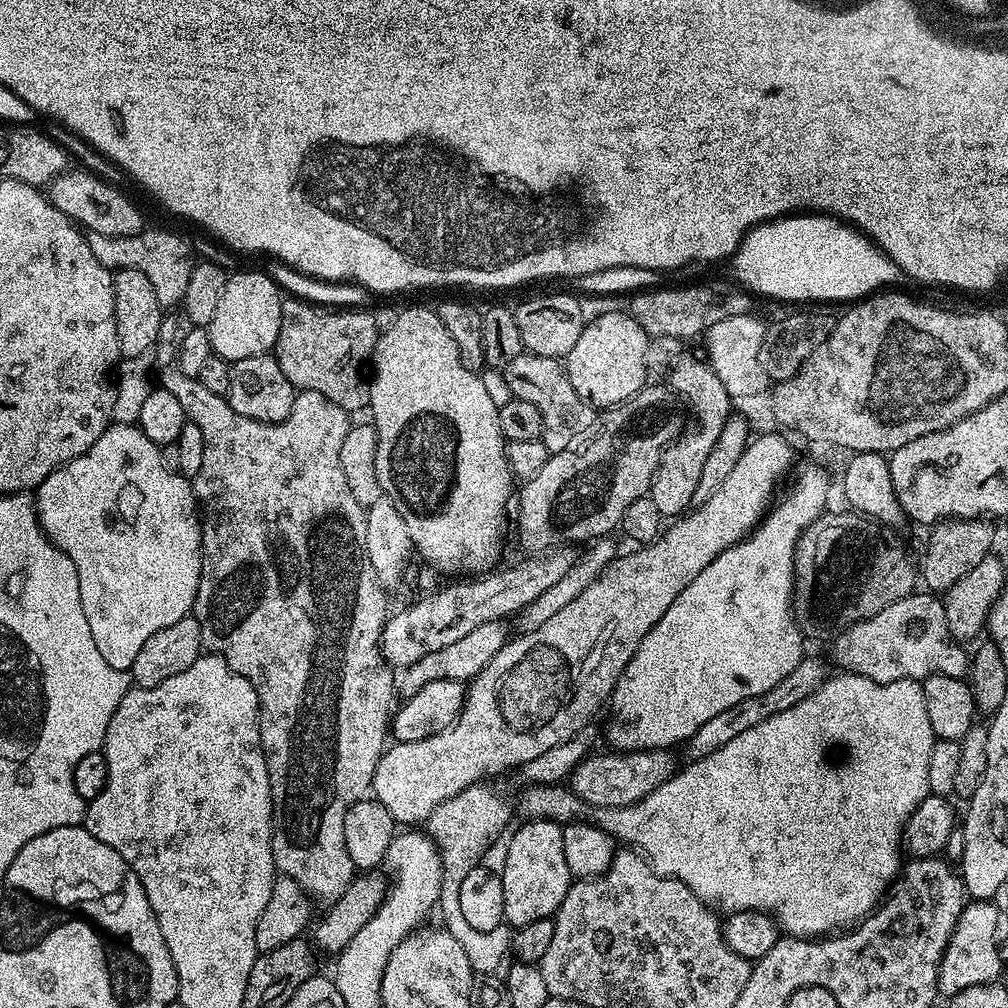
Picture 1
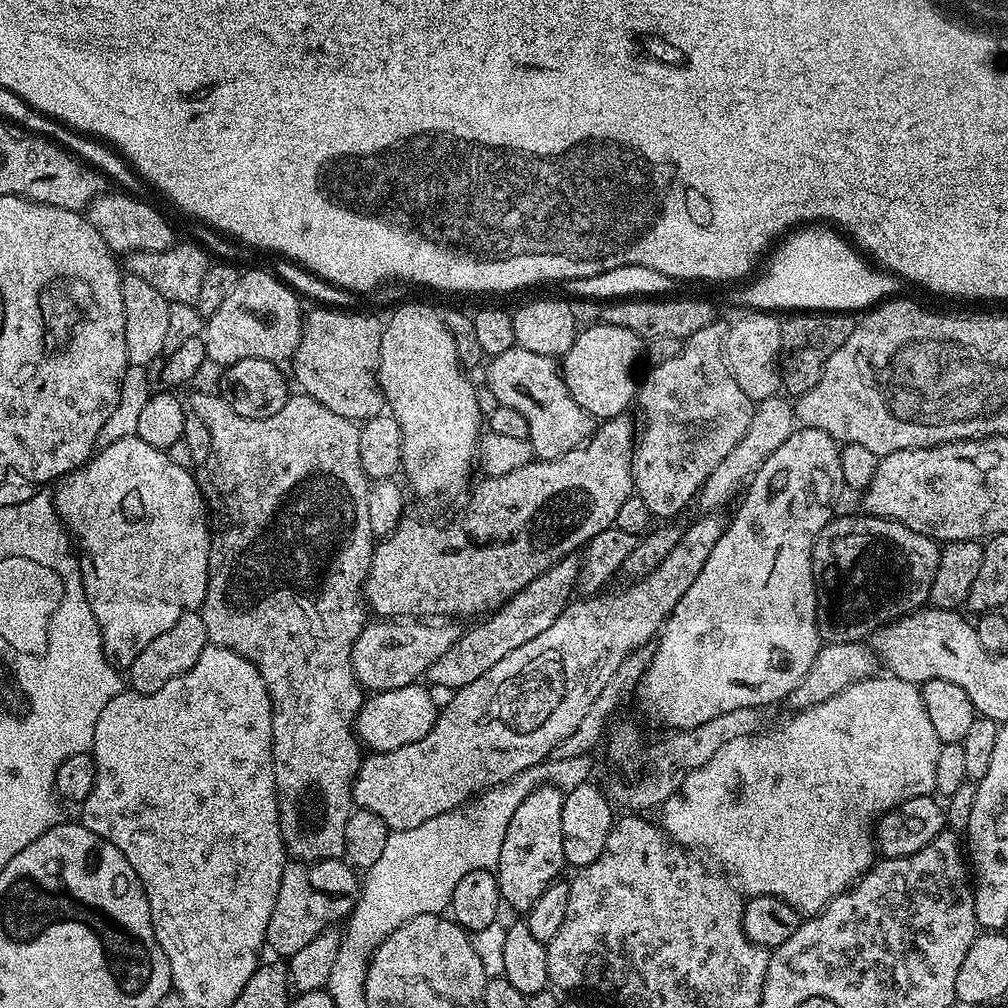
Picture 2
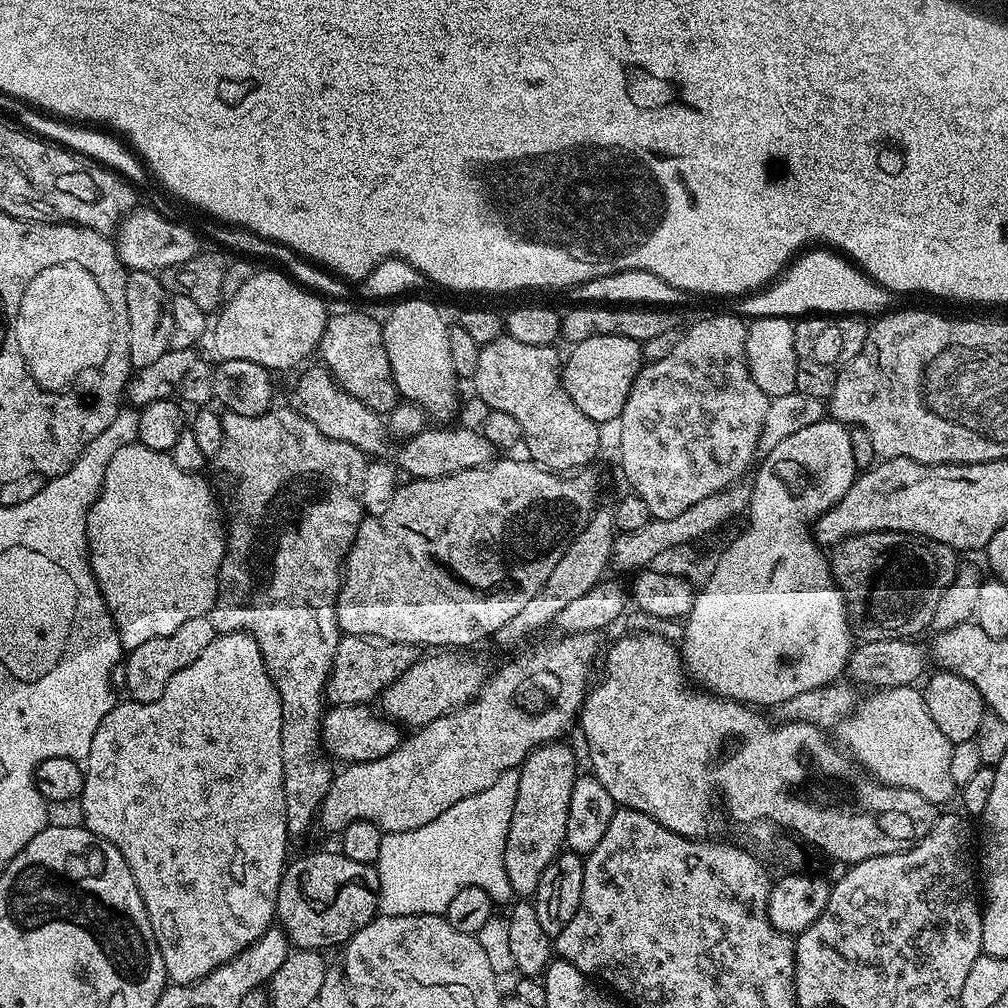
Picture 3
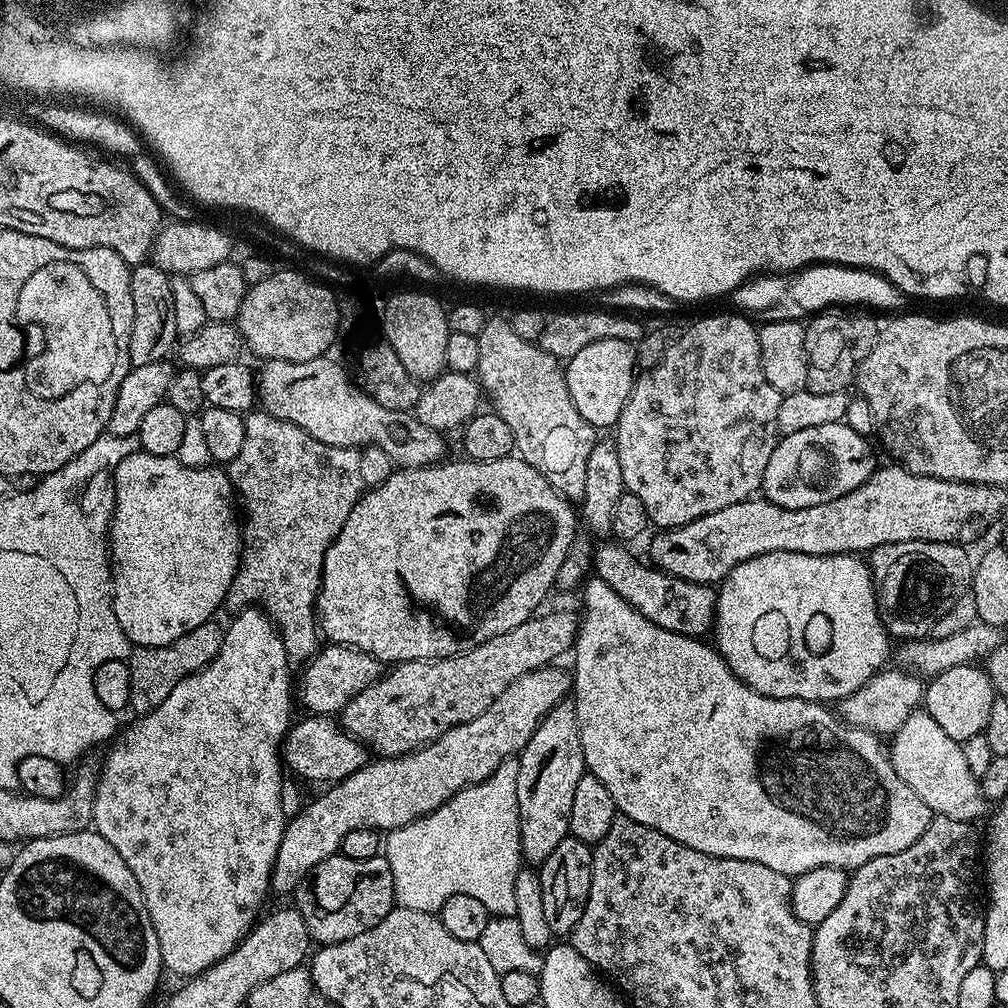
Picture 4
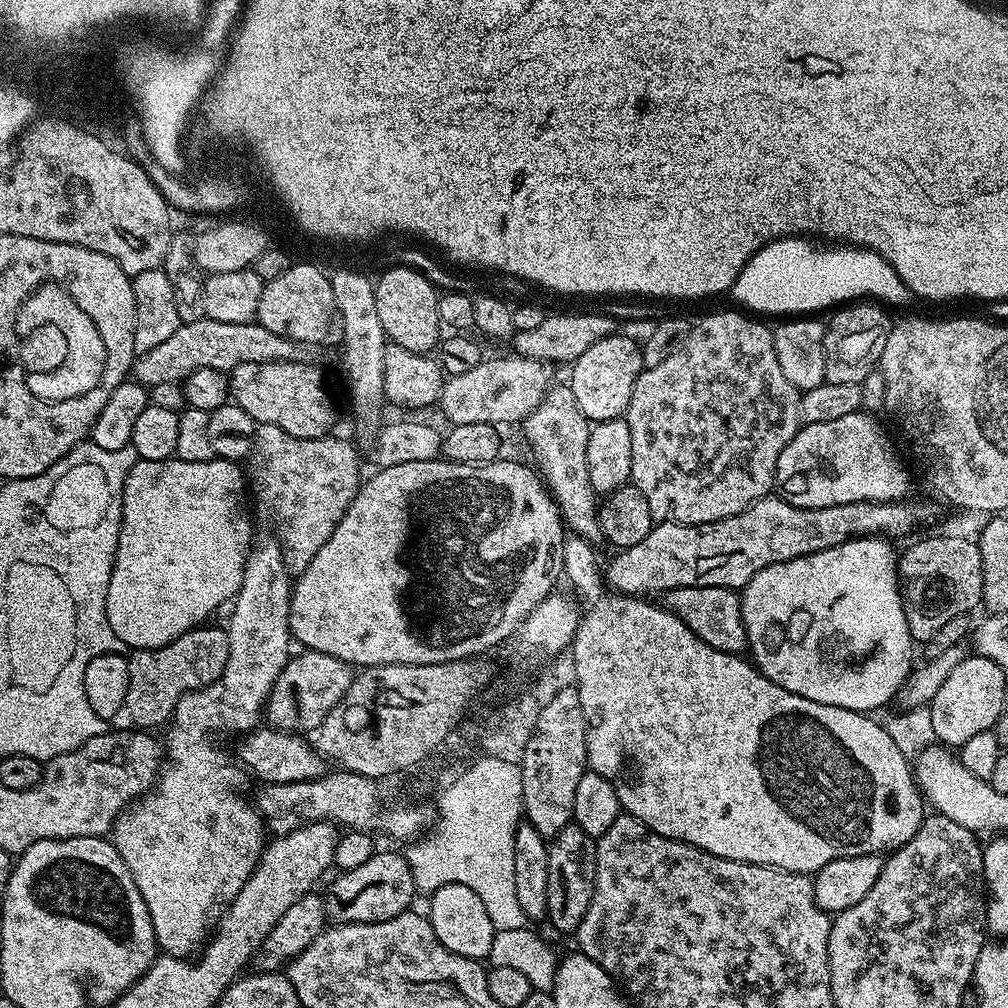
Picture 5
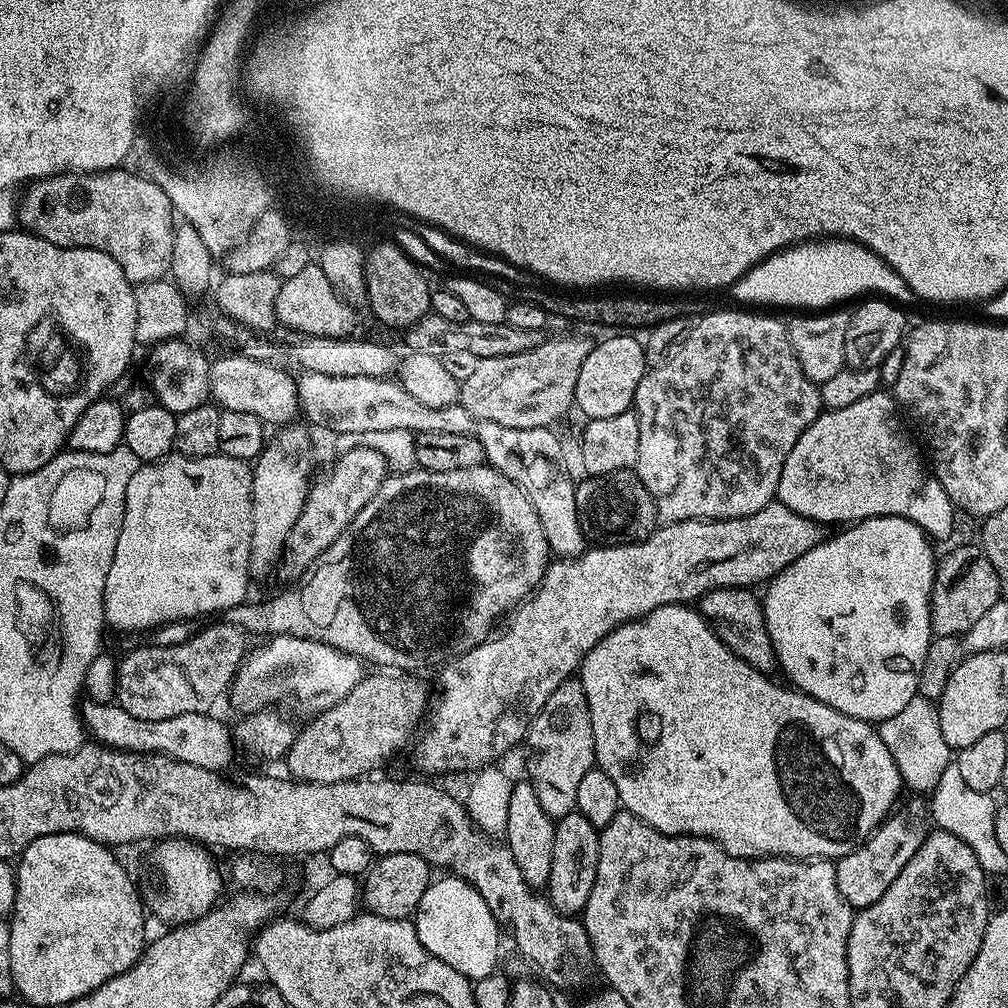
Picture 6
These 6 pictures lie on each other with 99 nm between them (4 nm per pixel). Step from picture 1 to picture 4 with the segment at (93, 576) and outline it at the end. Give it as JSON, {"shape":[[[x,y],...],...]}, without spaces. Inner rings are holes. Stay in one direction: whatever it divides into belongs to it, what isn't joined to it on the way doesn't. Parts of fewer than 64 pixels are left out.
{"shape":[[[143,450],[130,454],[118,462],[115,474],[116,482],[116,508],[112,512],[112,527],[110,529],[110,559],[113,563],[112,575],[114,587],[112,589],[112,605],[114,615],[118,617],[118,626],[126,634],[126,638],[138,648],[157,648],[166,646],[182,634],[194,630],[198,626],[209,623],[212,616],[228,599],[228,591],[234,582],[234,574],[240,565],[240,550],[242,547],[242,520],[238,515],[238,500],[234,495],[232,479],[227,471],[220,466],[207,468],[191,468],[182,466],[182,462],[175,456],[155,456]]]}

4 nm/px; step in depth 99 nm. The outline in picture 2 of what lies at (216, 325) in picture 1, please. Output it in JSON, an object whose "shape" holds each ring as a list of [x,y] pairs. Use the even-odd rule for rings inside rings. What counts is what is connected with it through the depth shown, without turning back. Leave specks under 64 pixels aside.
{"shape":[[[271,271],[244,272],[240,281],[226,294],[222,306],[204,321],[202,339],[209,360],[227,366],[246,358],[273,362],[287,361],[296,353],[304,329],[300,312],[301,297]]]}

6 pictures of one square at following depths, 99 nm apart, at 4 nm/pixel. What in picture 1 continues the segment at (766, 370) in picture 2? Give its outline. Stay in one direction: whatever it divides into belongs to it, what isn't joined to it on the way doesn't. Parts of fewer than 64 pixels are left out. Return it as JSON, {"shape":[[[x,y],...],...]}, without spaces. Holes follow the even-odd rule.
{"shape":[[[755,314],[746,316],[731,316],[725,320],[714,322],[706,333],[708,340],[708,365],[718,374],[722,386],[726,386],[729,396],[737,401],[748,400],[751,396],[760,396],[769,391],[770,381],[766,370],[762,370],[762,342],[766,324],[763,324]]]}

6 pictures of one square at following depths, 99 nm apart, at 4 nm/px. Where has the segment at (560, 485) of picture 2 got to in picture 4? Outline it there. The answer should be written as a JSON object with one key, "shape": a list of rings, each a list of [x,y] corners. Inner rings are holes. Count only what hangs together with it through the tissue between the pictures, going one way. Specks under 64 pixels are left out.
{"shape":[[[519,455],[498,458],[494,462],[459,458],[453,464],[441,462],[425,468],[396,468],[386,478],[386,482],[369,487],[360,500],[350,510],[346,526],[334,538],[330,550],[326,550],[324,573],[320,579],[320,592],[316,596],[316,623],[325,641],[333,644],[345,644],[348,648],[357,648],[370,654],[381,662],[403,662],[405,660],[441,660],[447,656],[456,656],[468,652],[474,646],[537,615],[540,603],[548,596],[551,588],[557,587],[558,570],[573,544],[578,539],[578,512],[571,508],[569,501],[552,487],[541,472],[534,470]]]}

